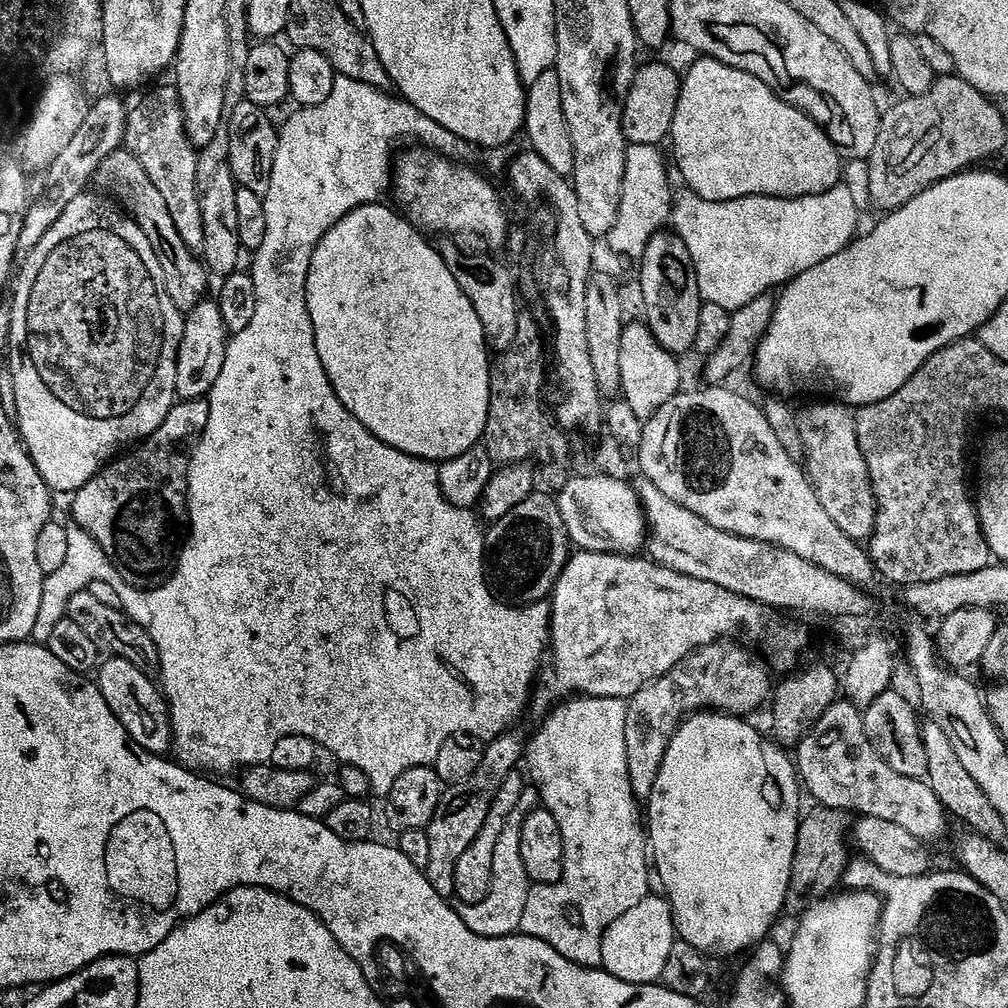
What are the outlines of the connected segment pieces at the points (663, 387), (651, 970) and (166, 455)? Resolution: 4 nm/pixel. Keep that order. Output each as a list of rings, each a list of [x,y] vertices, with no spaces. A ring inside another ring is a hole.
[[[625,323],[622,330],[620,359],[622,399],[633,408],[634,414],[638,414],[640,420],[647,422],[651,416],[658,414],[658,410],[662,410],[662,406],[666,406],[666,402],[680,395],[681,361],[673,356],[670,350],[662,347],[658,338],[654,338],[654,334],[648,329],[647,323]]]
[[[650,894],[638,906],[633,906],[606,930],[602,938],[602,967],[604,971],[614,974],[614,978],[622,978],[622,982],[631,984],[654,984],[662,981],[662,970],[666,967],[671,948],[676,944],[676,919],[667,899],[663,895]]]
[[[207,399],[181,400],[172,405],[170,414],[145,440],[139,441],[127,454],[113,459],[100,469],[100,473],[71,497],[75,527],[86,530],[98,546],[110,558],[125,584],[141,590],[158,588],[176,571],[180,561],[179,551],[186,540],[188,523],[188,471],[192,452],[198,446],[202,434],[210,422],[210,406]]]

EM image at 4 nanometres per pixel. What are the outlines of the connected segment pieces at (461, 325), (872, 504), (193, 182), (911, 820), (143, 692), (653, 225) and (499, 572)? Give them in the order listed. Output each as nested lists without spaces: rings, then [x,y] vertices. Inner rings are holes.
[[[384,202],[362,205],[352,213],[346,214],[317,243],[313,258],[310,260],[309,277],[306,279],[306,306],[310,310],[310,322],[314,326],[316,339],[316,358],[322,360],[326,370],[326,378],[330,378],[330,386],[334,386],[334,394],[338,394],[338,402],[374,434],[386,446],[394,450],[402,450],[402,454],[413,456],[419,460],[443,462],[450,458],[458,458],[458,454],[466,454],[466,450],[477,447],[483,441],[486,430],[486,418],[490,410],[490,349],[482,322],[478,322],[478,314],[474,306],[470,306],[470,298],[458,286],[458,278],[450,274],[450,266],[442,258],[439,247],[431,244],[429,237],[414,227],[408,217],[395,207],[387,208]]]
[[[843,402],[812,404],[798,415],[798,428],[805,447],[803,467],[822,502],[822,510],[830,514],[834,526],[851,540],[867,542],[872,538],[876,525],[876,499],[870,482],[870,470],[866,470],[866,458],[862,458],[862,446],[858,446],[856,413]]]
[[[153,87],[149,96],[144,96],[136,105],[131,105],[128,126],[124,135],[127,151],[142,162],[142,170],[154,182],[154,187],[162,194],[166,207],[174,218],[174,226],[186,246],[197,254],[204,251],[206,230],[202,230],[202,189],[198,184],[198,150],[186,134],[186,122],[180,95],[175,87]]]
[[[840,698],[835,704],[818,718],[818,722],[802,738],[800,747],[795,749],[794,763],[803,787],[816,799],[815,803],[822,808],[842,810],[849,814],[860,811],[861,817],[882,818],[882,822],[894,822],[894,826],[902,826],[902,830],[914,834],[914,838],[931,842],[940,840],[948,832],[950,817],[948,811],[938,802],[938,794],[928,785],[927,779],[915,780],[906,778],[906,774],[898,774],[891,766],[886,766],[884,759],[870,746],[870,738],[866,738],[864,717],[861,709],[855,708],[849,700]]]
[[[117,656],[105,659],[99,665],[99,672],[98,683],[102,690],[102,698],[106,698],[106,706],[110,706],[110,710],[114,710],[122,726],[126,726],[133,742],[156,756],[171,753],[172,720],[168,717],[168,701],[165,700],[157,681],[149,673],[136,668],[134,662]]]
[[[629,144],[626,154],[626,178],[622,182],[622,206],[614,230],[607,236],[609,244],[620,256],[638,262],[646,254],[650,240],[669,227],[672,218],[672,197],[674,187],[668,177],[670,164],[664,161],[657,145],[638,146]]]
[[[533,494],[522,502],[522,506],[514,506],[506,518],[495,521],[486,532],[486,580],[493,592],[506,604],[523,606],[547,601],[552,595],[562,570],[568,565],[570,541],[566,522],[562,522],[560,505],[548,496]]]

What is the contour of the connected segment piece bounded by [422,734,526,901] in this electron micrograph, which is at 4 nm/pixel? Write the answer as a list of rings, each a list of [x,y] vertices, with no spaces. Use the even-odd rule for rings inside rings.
[[[512,735],[498,736],[485,747],[482,766],[474,770],[470,779],[445,787],[444,797],[438,802],[438,810],[434,810],[434,818],[428,824],[430,863],[422,871],[443,900],[451,901],[455,897],[454,873],[458,871],[462,854],[466,854],[466,850],[470,850],[470,842],[482,834],[482,826],[486,826],[486,818],[490,818],[494,798],[498,798],[498,790],[502,790],[502,782],[506,782],[506,778],[521,767],[526,744],[523,739],[520,741]]]

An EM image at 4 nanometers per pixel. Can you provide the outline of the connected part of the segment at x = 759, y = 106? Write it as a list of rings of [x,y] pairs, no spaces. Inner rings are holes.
[[[700,58],[697,61],[697,64],[688,73],[686,71],[683,73],[680,97],[678,98],[678,110],[674,110],[674,122],[672,123],[672,135],[670,137],[672,152],[676,155],[676,164],[674,160],[675,171],[676,168],[680,171],[680,176],[684,179],[683,183],[690,191],[702,198],[706,198],[710,202],[730,202],[731,200],[750,198],[751,196],[773,196],[774,198],[793,200],[803,196],[822,194],[841,183],[841,149],[833,144],[832,139],[824,133],[823,128],[815,124],[806,113],[794,106],[790,106],[786,102],[782,102],[782,98],[778,98],[778,94],[774,94],[774,90],[770,90],[770,86],[766,86],[766,82],[758,82],[758,78],[754,78],[754,74],[746,74],[742,70],[734,70],[717,60]]]

